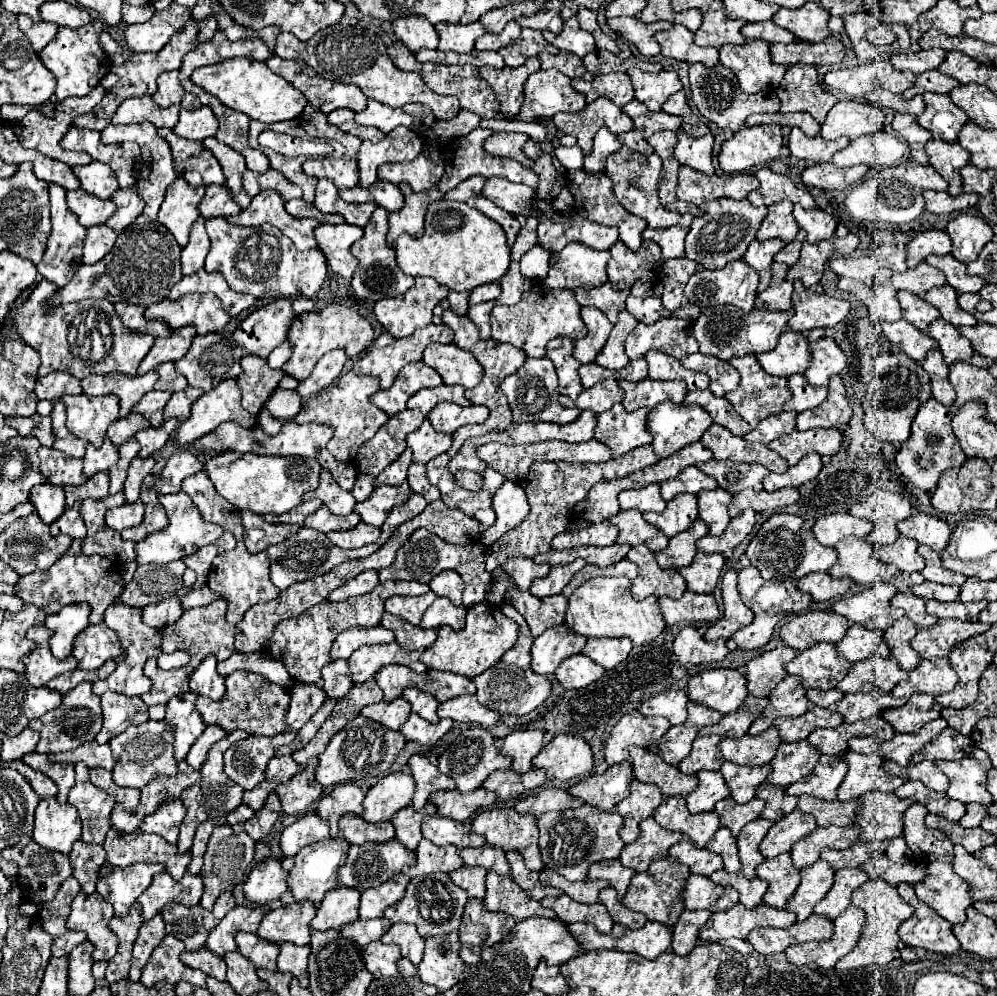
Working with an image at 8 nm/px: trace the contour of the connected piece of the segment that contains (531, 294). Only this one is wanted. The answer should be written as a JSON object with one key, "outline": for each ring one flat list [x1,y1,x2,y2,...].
{"outline":[[535,286,525,292,521,302,515,306,495,306,491,310,491,330,493,340,507,342,525,352,527,358,543,358,545,346,551,338,567,336,571,340,579,340,587,334,587,328,579,316,581,306,575,300,571,290,551,290,547,286]]}

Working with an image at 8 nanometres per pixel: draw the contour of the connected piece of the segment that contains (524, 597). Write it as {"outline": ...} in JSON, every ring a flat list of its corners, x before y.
{"outline":[[511,588,505,594,505,602,511,604,527,620,529,630,531,630,533,636,539,636,547,628,565,622,567,598,563,594,547,596,547,598,537,598,529,590]]}

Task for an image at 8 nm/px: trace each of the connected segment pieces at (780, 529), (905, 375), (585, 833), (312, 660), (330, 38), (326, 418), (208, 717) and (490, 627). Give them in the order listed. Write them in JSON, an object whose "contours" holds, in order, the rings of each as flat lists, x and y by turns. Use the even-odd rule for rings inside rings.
{"contours":[[[773,514,765,520,745,554,749,556,751,566,761,572,763,580,799,580,811,572,827,572,837,560,835,548,819,544,815,534,803,528,803,520,793,514]],[[881,354,875,360,875,376,867,384,867,394,863,404,863,420,867,430,881,438,887,440,895,446,903,444,909,438,911,422,923,402,931,398,931,382,927,372,919,366,919,362,911,360,907,354]],[[583,804,581,808,567,808,561,812,541,814,537,826,543,864,571,882,585,880,591,864,619,858,623,850,623,840,619,840,619,828,623,826,621,816,617,812,603,812,589,804]],[[379,582,369,594,363,594,359,598,343,600,343,602,323,602,319,606,313,606,299,614,297,618,283,620,275,626,275,632,269,642,269,652,275,660,281,660,291,674,291,678,305,682,305,684,317,684,321,680,321,668,329,664,329,650,337,634,341,634,347,628,373,628,379,624,383,614,383,604,391,596,419,596,427,594,429,586,421,582]],[[343,24,327,26,307,42,297,40,291,32,281,32,277,36,275,54,281,58,301,58,323,78,333,82,357,84,367,98,379,100,381,104,387,106,403,106,409,102,419,102,429,106,433,114,441,120,451,120,461,110,459,100,455,96,441,96,433,92,417,72,403,72,395,68,395,64,387,56,383,40,373,30,367,30,363,26,343,26]],[[347,372,337,380,337,384,331,384,331,388,325,388,323,392,305,400,301,412,295,416,295,422,299,422,299,424,317,422,317,424,331,426,335,430,335,434,328,442,327,450,337,460,351,462,351,460,355,460,357,448,365,440,369,440,389,420,389,416,383,410,379,410,377,406,373,406,369,400,371,394,375,394,377,390,379,390,379,380,375,376,359,376,355,372]],[[251,672,229,674,225,678,225,686,227,686,227,692,219,702,213,702,203,696,197,698,195,706,203,716,205,724,217,724,225,732,245,730,257,736,275,736,279,732,287,732,285,714,289,710,289,692,283,686,273,684,265,676,255,676]],[[481,602,477,606,467,608,467,624,463,630,453,630,447,626,441,626,437,630,437,640,431,648,427,648,421,654,421,662,427,668,435,668,435,670,447,670,447,672,455,672,467,678,473,678,475,674,485,672,489,666,493,666,505,650,515,646,517,640,517,624,513,620,507,620,499,606,491,604,491,602]]]}

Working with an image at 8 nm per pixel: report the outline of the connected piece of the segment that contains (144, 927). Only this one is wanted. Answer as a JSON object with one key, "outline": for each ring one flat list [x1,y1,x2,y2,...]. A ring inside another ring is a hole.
{"outline":[[161,914,145,920,139,928,139,936,135,940,133,946,133,960,131,960,131,980,139,980,141,978,141,970,147,964,153,948,157,948,157,944,165,938,165,922,161,918]]}

